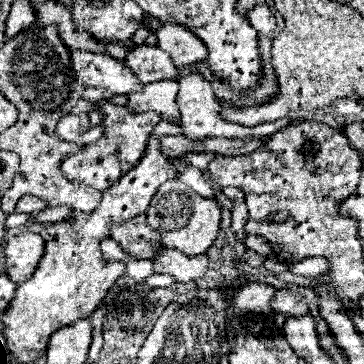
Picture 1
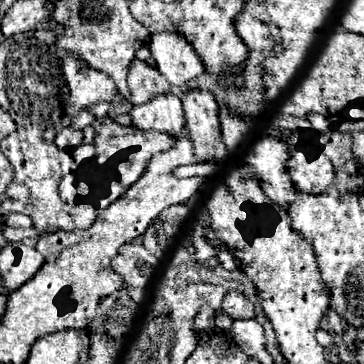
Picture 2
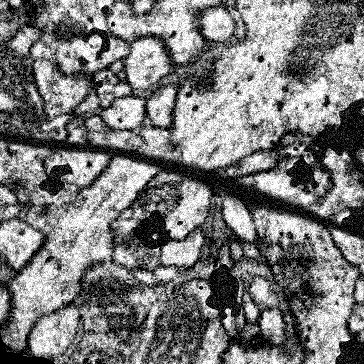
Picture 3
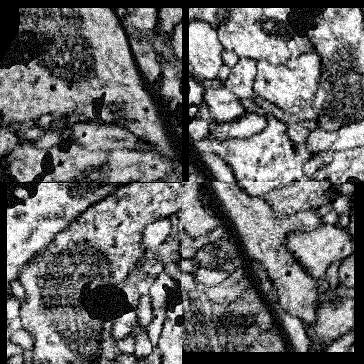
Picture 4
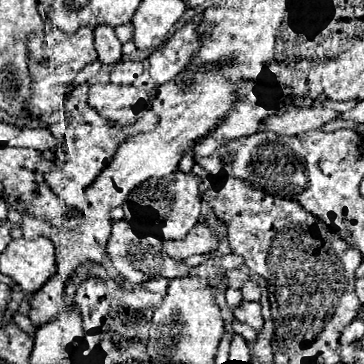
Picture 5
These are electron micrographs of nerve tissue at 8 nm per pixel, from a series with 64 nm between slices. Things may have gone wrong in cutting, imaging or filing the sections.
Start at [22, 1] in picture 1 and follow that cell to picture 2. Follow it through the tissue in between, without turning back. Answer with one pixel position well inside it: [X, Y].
[25, 15]

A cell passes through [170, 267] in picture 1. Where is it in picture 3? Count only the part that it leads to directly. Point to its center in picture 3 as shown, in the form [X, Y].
[186, 253]

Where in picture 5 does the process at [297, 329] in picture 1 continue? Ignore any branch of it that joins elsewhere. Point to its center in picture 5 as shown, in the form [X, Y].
[249, 312]

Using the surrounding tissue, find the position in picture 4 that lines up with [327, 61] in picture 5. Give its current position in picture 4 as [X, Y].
[46, 74]

